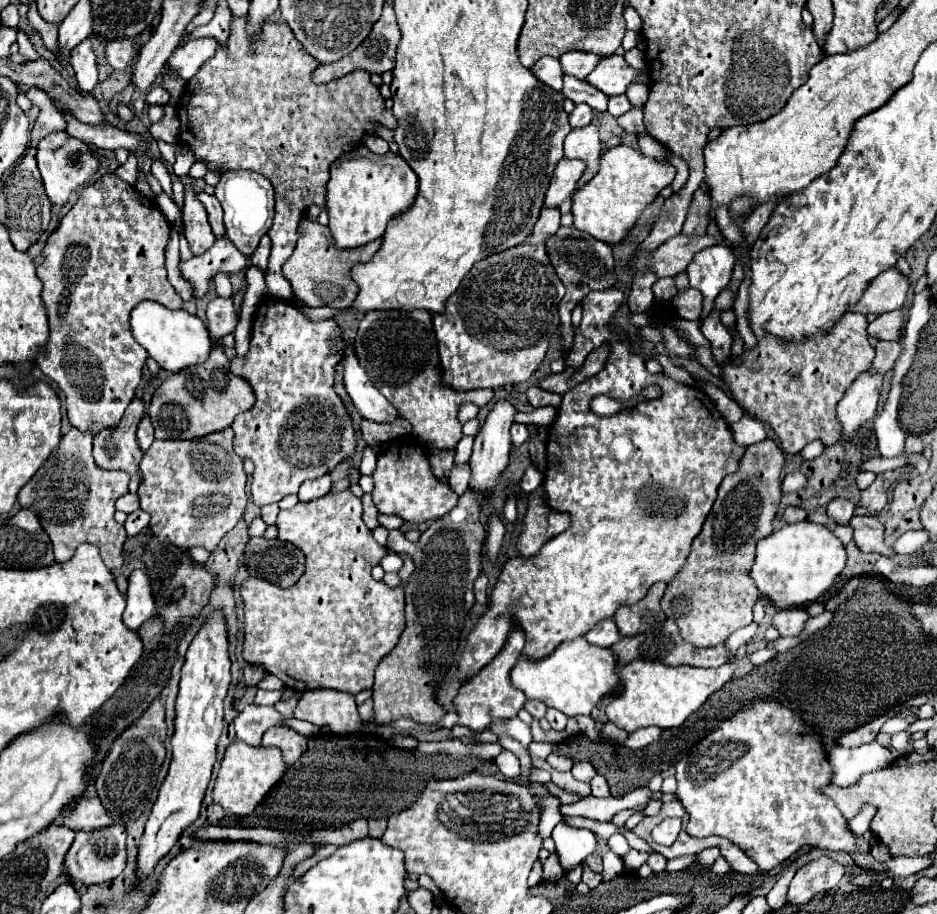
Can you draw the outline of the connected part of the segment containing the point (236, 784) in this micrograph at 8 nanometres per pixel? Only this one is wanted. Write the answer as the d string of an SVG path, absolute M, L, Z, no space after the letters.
M235 741L225 749L225 757L221 761L221 769L215 779L213 801L233 815L249 815L267 797L267 793L283 777L283 773L285 773L285 763L281 759L279 749L251 747L243 741Z

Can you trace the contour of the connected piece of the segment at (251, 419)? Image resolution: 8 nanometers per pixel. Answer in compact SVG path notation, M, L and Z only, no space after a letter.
M265 297L255 313L251 347L247 355L243 359L235 357L231 361L231 371L239 377L245 377L257 397L255 405L247 413L239 415L231 425L235 431L233 443L237 455L243 459L249 457L255 463L255 471L251 475L251 495L257 507L279 503L285 495L297 493L303 481L329 473L355 451L355 431L351 417L339 395L333 391L333 375L337 371L337 363L341 361L339 335L341 329L335 319L313 323L305 319L293 303Z

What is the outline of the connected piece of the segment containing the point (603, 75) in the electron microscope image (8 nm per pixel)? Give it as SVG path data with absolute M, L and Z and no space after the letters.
M609 55L603 57L603 63L599 63L585 81L603 91L607 97L613 97L625 93L625 87L635 79L643 79L641 71L629 67L621 55Z

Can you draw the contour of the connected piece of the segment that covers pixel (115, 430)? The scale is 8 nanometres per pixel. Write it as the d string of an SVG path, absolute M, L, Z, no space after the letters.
M133 399L119 421L119 427L107 427L93 437L93 457L101 469L119 469L127 473L139 473L141 449L135 439L137 425L145 413L143 401Z

